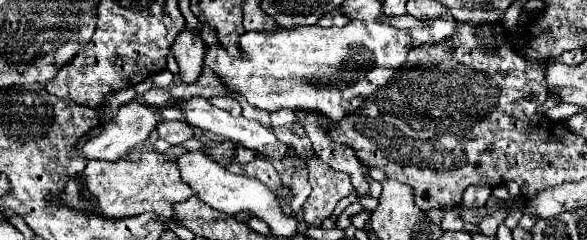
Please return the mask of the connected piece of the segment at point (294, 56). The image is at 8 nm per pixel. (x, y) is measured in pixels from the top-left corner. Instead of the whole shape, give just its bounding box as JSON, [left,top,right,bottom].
[205,20,413,120]

